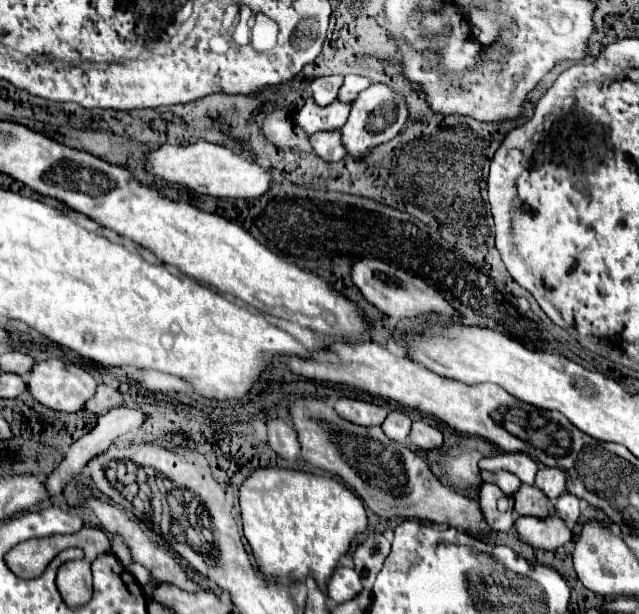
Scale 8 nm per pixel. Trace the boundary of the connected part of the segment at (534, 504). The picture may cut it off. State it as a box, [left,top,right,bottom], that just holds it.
[515,486,555,518]

